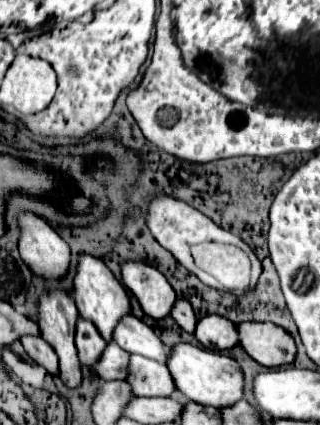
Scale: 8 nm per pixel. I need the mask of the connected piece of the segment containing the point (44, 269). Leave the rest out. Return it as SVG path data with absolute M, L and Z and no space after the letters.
M21 211L19 221L19 253L33 273L43 277L63 277L69 267L69 245L39 215Z

